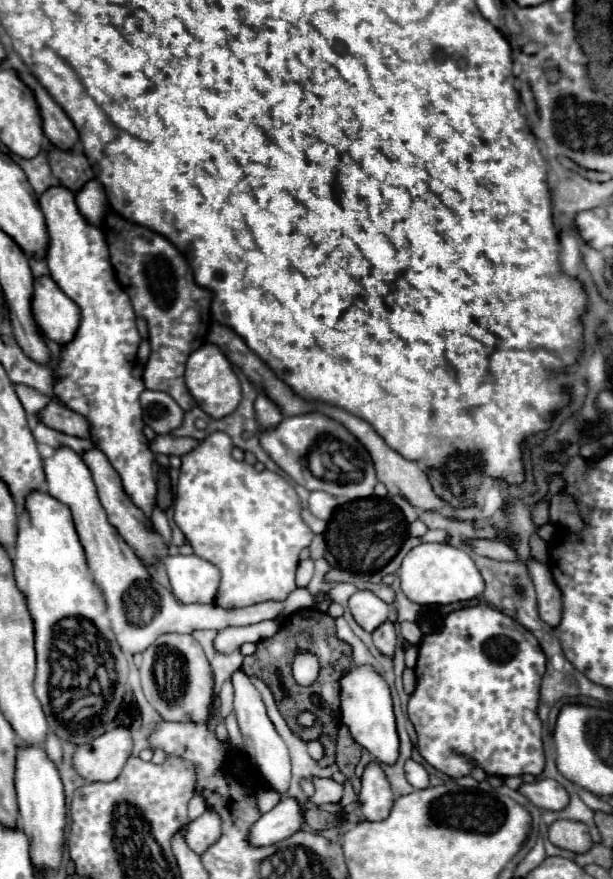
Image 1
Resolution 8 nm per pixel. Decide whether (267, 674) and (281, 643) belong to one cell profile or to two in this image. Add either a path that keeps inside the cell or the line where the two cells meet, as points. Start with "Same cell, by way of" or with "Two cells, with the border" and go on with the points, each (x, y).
Same cell, by way of (271, 659)

